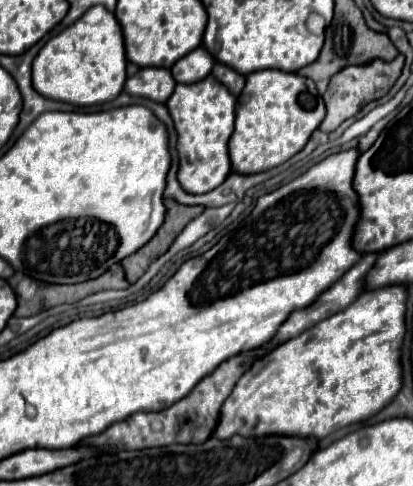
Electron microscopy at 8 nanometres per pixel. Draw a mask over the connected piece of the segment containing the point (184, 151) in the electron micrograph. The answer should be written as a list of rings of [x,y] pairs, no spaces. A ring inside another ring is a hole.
[[[207,76],[197,84],[177,84],[165,106],[169,108],[177,132],[177,180],[181,188],[193,194],[211,192],[231,172],[227,142],[233,134],[235,96],[221,82],[213,80],[213,76]]]

